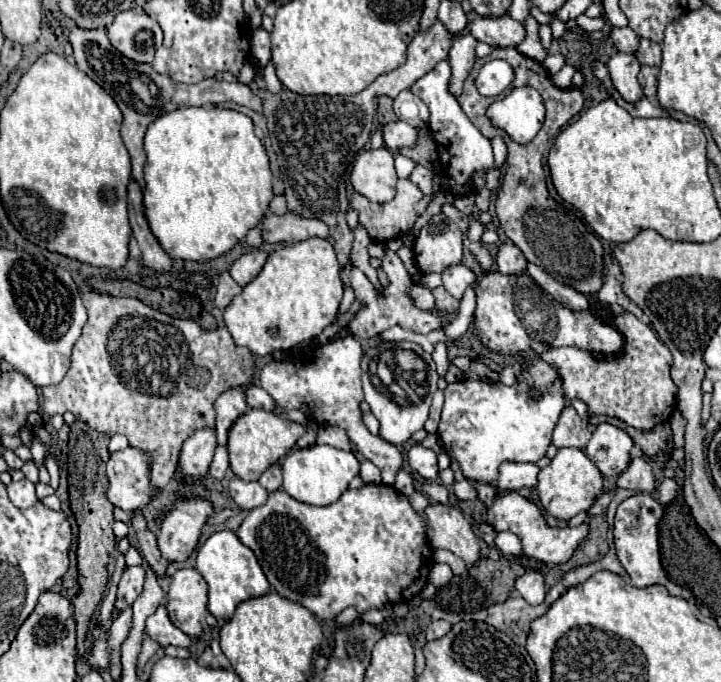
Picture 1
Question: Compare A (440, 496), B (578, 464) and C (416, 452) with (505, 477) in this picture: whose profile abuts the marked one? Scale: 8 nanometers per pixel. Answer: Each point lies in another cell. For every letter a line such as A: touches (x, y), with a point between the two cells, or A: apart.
A: apart
B: touches (536, 478)
C: apart

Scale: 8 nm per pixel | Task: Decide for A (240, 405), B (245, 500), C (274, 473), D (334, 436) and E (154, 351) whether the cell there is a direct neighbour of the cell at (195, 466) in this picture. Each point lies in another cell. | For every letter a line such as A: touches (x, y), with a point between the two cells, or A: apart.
A: touches (215, 436)
B: apart
C: apart
D: apart
E: touches (185, 440)

